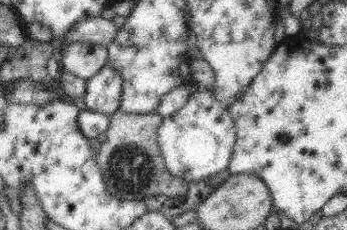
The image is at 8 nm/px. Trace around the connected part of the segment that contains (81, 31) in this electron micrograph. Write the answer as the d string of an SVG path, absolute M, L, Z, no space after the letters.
M101 16L79 22L76 28L71 29L66 36L65 43L82 40L91 44L106 47L114 41L118 27L112 20Z

